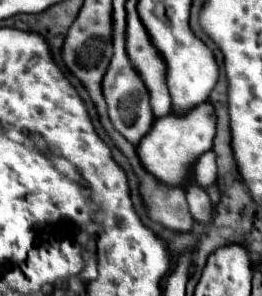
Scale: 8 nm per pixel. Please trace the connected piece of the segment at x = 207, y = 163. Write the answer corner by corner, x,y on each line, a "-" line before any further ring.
209,150
201,156
197,162
197,182
201,182
203,188
207,188
217,176
217,164
215,164
215,152

